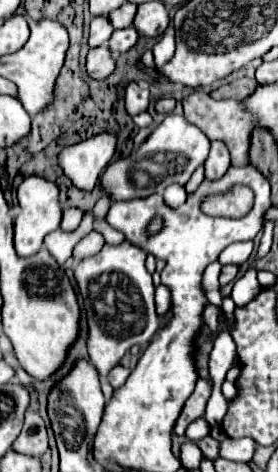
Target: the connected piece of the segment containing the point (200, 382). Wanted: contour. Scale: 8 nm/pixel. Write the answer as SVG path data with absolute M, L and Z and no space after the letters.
M202 378L197 380L193 393L189 396L187 404L183 406L181 416L177 418L177 424L175 424L175 434L177 436L183 436L185 430L187 430L187 426L193 420L197 420L197 418L201 418L205 414L205 404L207 404L207 400L211 396L212 388L212 380Z

